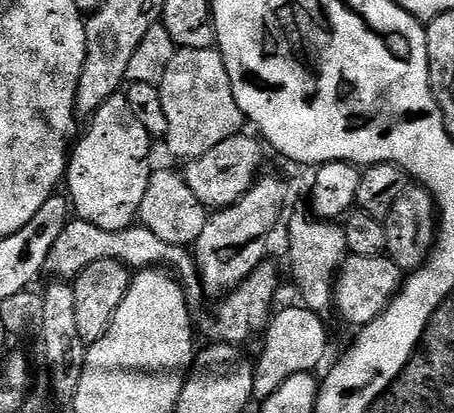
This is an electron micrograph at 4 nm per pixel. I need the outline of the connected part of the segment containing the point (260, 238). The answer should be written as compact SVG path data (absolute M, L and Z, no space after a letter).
M266 174L258 178L250 187L247 194L230 207L220 208L216 213L210 214L209 220L203 225L203 233L199 233L195 244L195 258L197 273L201 277L201 289L206 296L220 297L229 291L234 291L263 262L266 262L265 246L269 243L269 234L277 227L281 219L281 210L285 207L285 187L275 176Z

